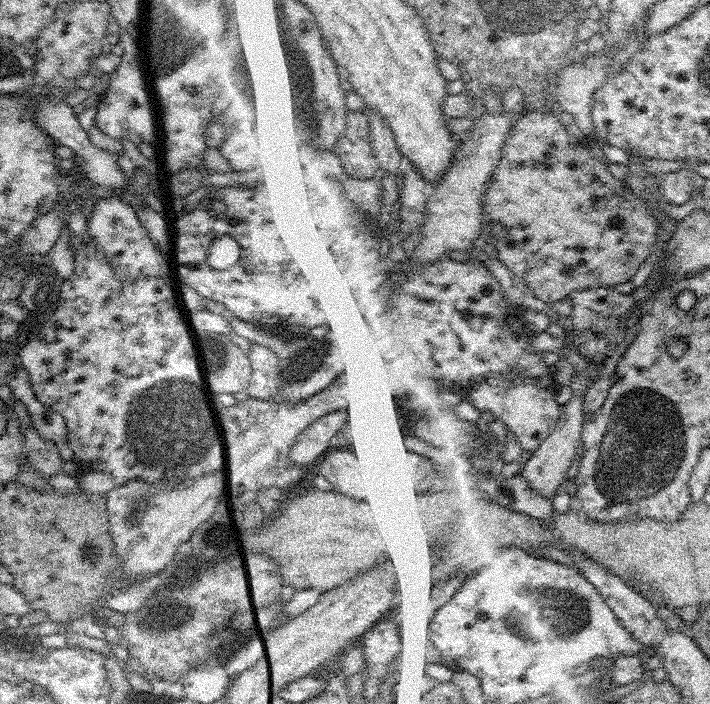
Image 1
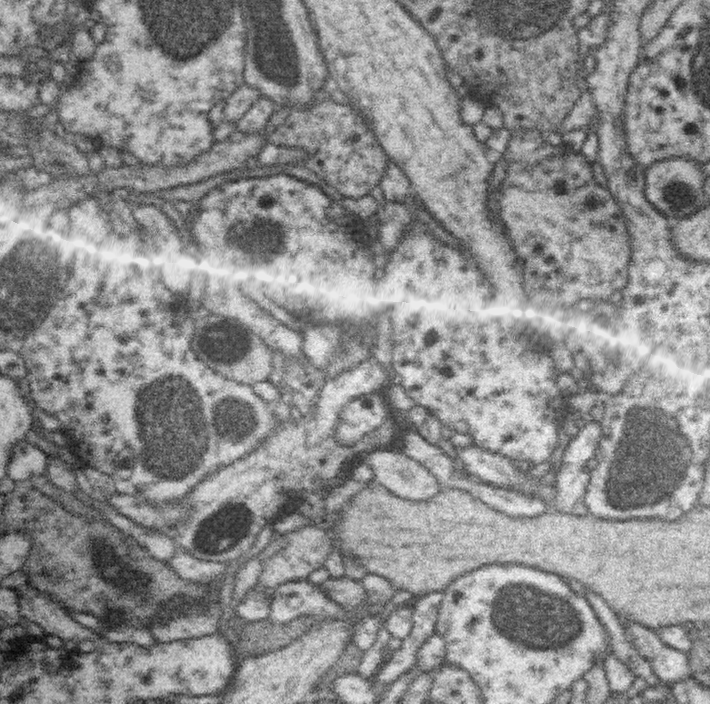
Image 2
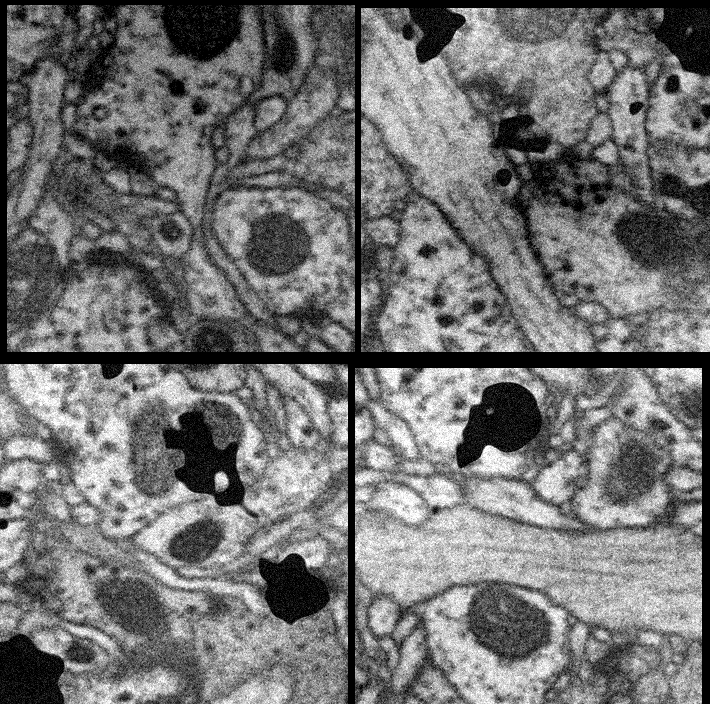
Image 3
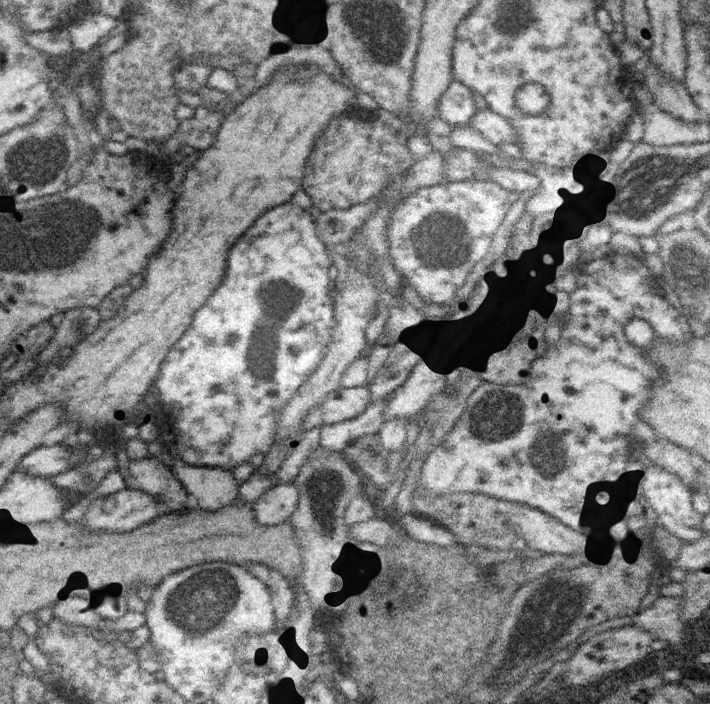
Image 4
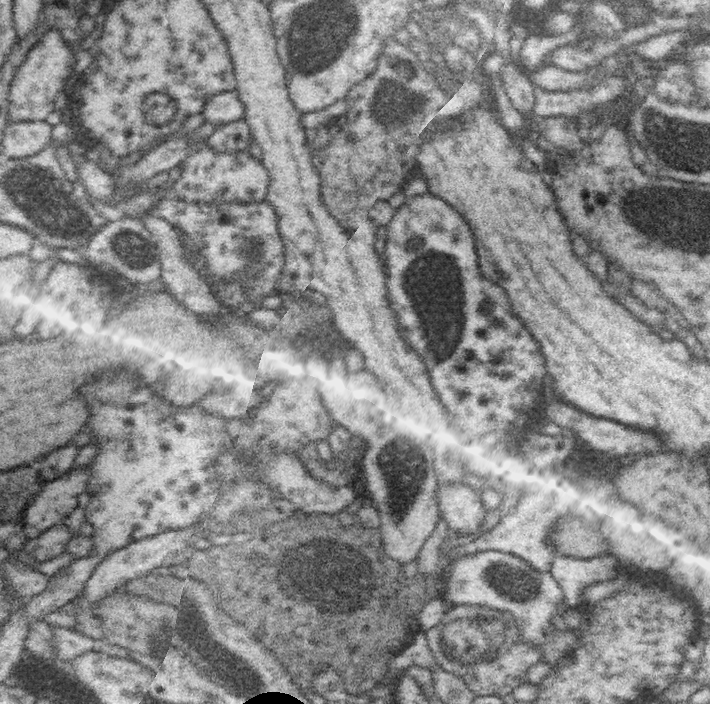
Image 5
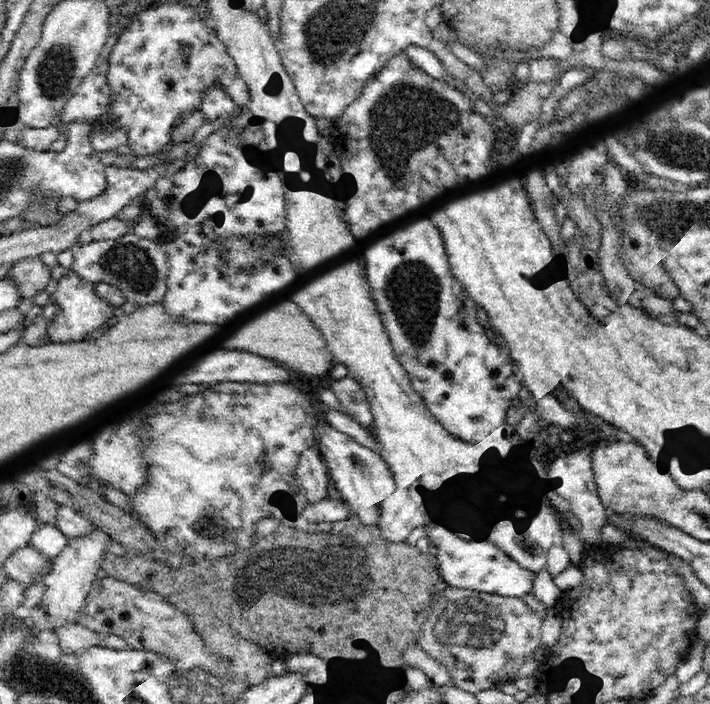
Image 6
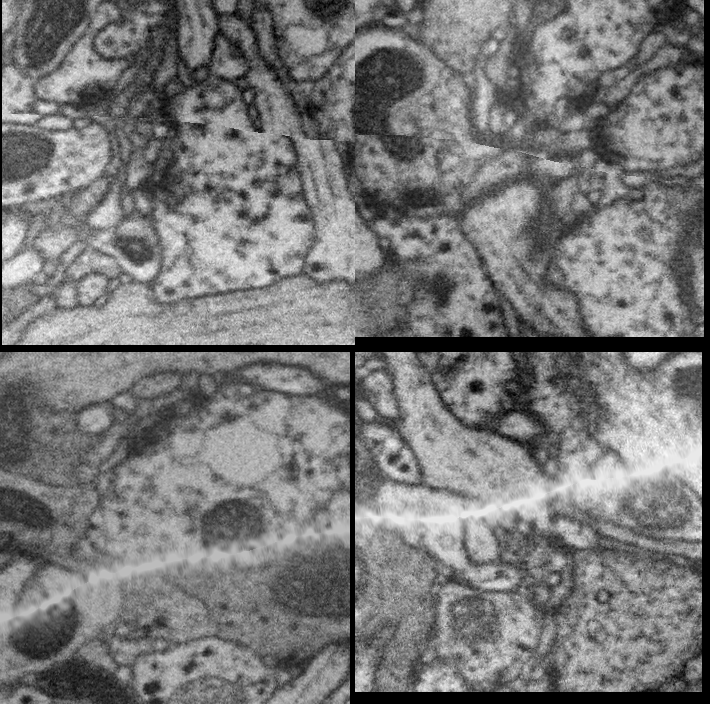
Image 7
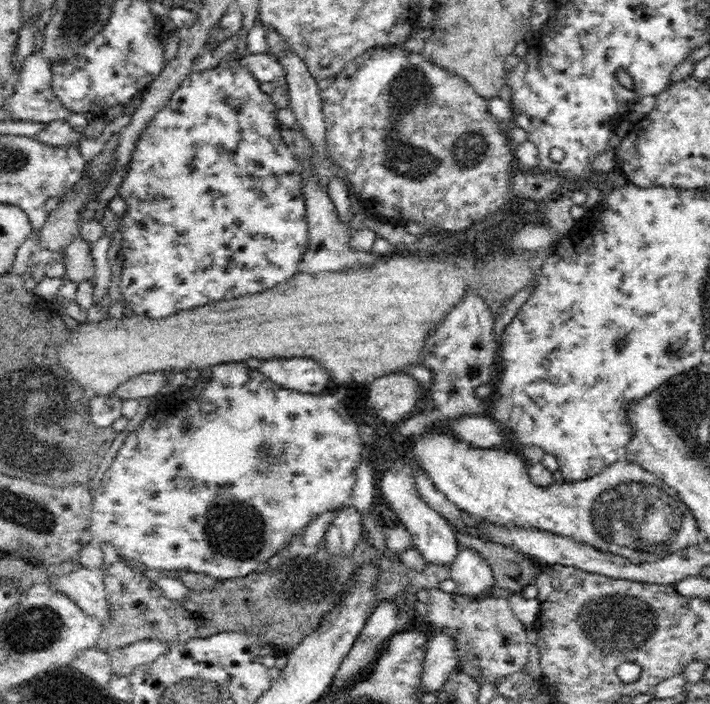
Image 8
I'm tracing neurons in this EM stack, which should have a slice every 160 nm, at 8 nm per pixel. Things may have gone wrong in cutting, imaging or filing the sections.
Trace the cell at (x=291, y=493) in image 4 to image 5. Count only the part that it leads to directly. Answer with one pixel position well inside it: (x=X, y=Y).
(x=460, y=508)

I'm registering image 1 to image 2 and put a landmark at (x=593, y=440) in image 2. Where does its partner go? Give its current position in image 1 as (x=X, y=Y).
(x=585, y=428)

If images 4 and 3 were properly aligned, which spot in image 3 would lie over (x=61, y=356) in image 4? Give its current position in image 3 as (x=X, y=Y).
(x=640, y=372)

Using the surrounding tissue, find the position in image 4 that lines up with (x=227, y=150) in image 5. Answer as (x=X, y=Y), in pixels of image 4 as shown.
(x=467, y=138)

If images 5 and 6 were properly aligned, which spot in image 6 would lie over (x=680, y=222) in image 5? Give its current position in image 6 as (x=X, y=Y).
(x=654, y=226)

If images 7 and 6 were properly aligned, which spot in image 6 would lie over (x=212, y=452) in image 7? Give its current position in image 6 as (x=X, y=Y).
(x=184, y=435)

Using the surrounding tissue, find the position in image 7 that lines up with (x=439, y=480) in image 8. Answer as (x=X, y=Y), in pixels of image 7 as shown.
(x=438, y=472)

